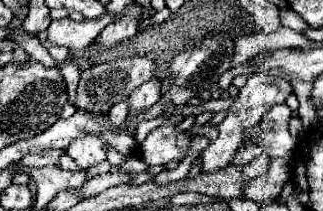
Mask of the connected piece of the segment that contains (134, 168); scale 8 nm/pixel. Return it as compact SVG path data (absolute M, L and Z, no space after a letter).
M125 155L125 161L119 166L120 172L126 174L137 174L143 171L146 171L146 163L139 159L135 158L132 155Z

